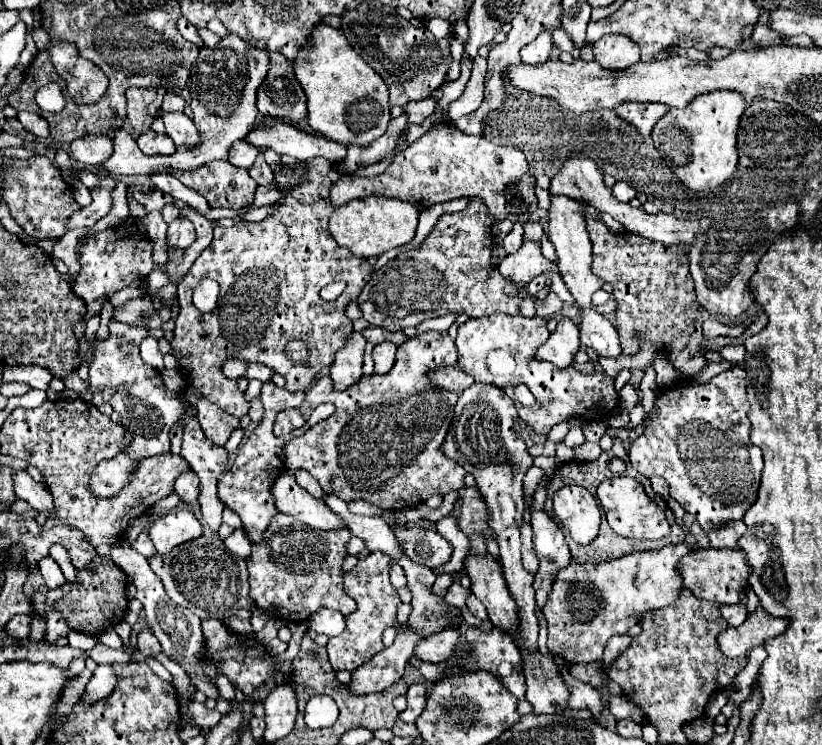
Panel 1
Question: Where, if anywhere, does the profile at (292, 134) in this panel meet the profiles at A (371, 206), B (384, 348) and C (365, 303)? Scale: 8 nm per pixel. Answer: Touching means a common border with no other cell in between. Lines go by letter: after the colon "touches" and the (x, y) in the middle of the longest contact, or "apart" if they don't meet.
A: apart
B: apart
C: apart

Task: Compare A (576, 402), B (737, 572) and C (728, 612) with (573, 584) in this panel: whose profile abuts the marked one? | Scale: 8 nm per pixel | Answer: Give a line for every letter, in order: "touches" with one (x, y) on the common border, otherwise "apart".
A: apart
B: touches (678, 570)
C: apart

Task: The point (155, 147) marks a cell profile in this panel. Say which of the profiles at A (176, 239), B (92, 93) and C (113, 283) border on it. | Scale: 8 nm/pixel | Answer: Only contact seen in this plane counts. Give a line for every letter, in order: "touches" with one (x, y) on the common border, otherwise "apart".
A: apart
B: apart
C: apart

